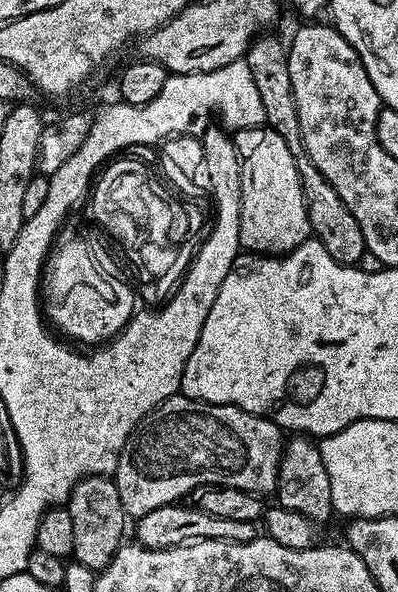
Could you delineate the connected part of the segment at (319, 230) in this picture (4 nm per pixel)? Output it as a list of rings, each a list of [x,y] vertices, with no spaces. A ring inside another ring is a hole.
[[[262,33],[254,39],[244,56],[248,69],[252,72],[252,81],[256,81],[256,90],[260,93],[260,102],[264,105],[265,126],[269,130],[280,133],[284,145],[288,145],[288,153],[292,153],[292,161],[296,161],[296,173],[300,173],[300,185],[304,193],[304,205],[308,213],[310,230],[313,238],[328,249],[328,253],[338,263],[356,265],[366,250],[364,233],[360,233],[360,225],[356,225],[356,217],[348,213],[348,205],[340,201],[340,193],[328,185],[328,177],[312,165],[308,153],[304,149],[304,141],[300,133],[300,121],[296,113],[296,101],[292,93],[292,77],[288,77],[287,48],[282,47],[272,36]]]

